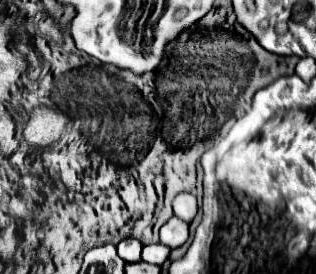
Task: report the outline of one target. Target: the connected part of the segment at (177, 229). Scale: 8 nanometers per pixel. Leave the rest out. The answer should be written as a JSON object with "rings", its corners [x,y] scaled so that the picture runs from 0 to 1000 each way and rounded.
{"rings":[[[544,788],[513,832],[506,832],[506,883],[532,905],[563,905],[595,876],[595,818]]]}

